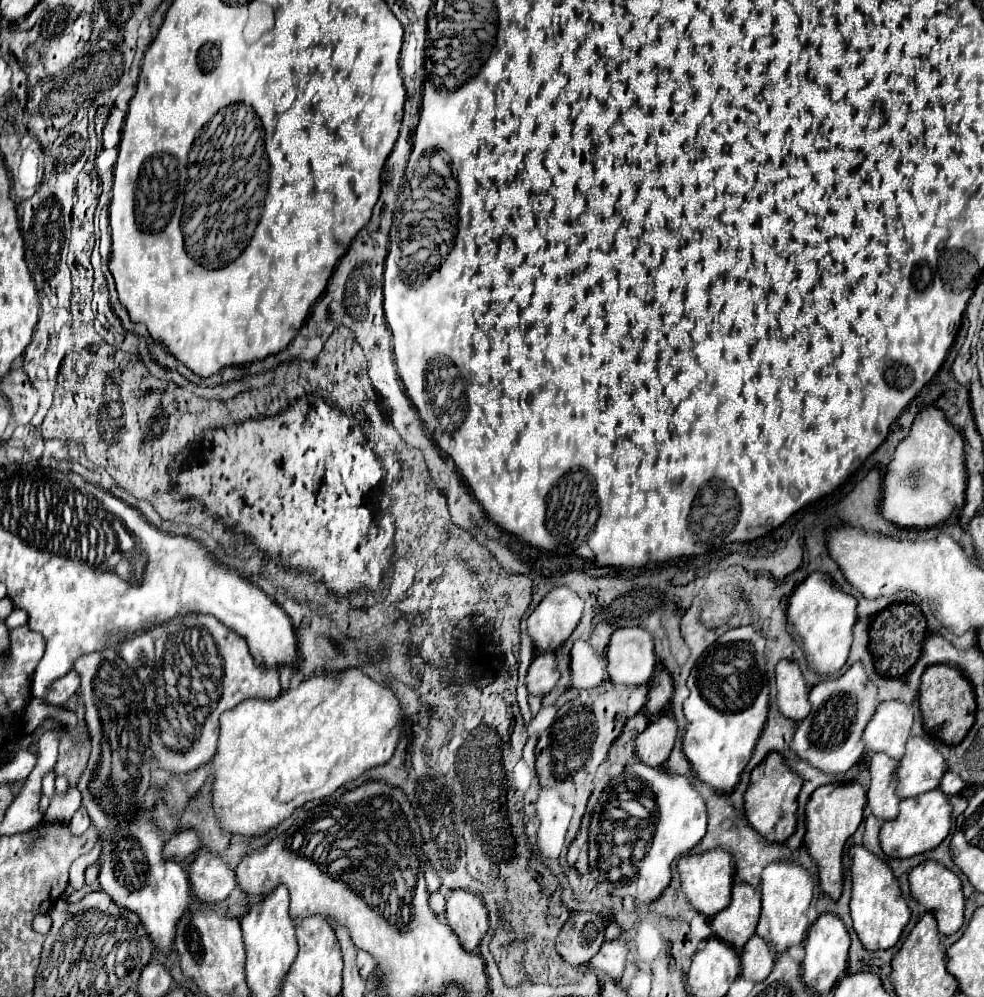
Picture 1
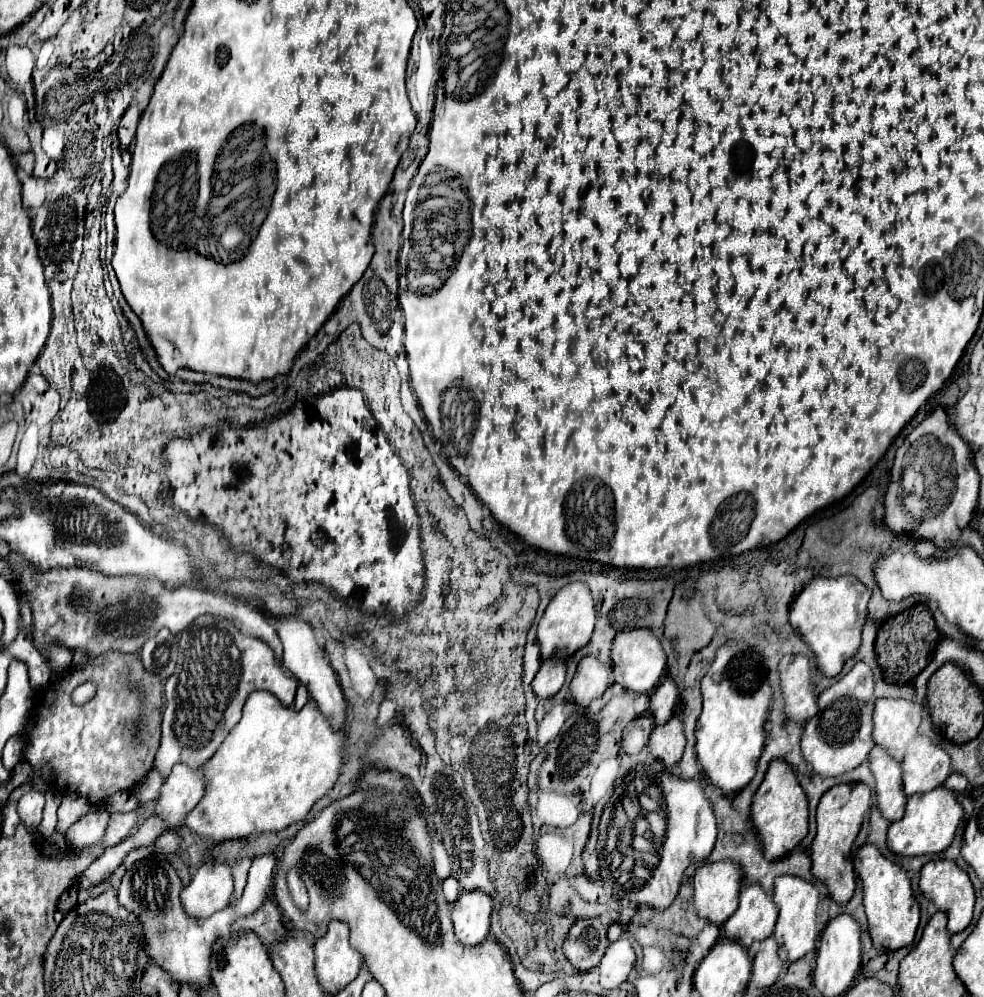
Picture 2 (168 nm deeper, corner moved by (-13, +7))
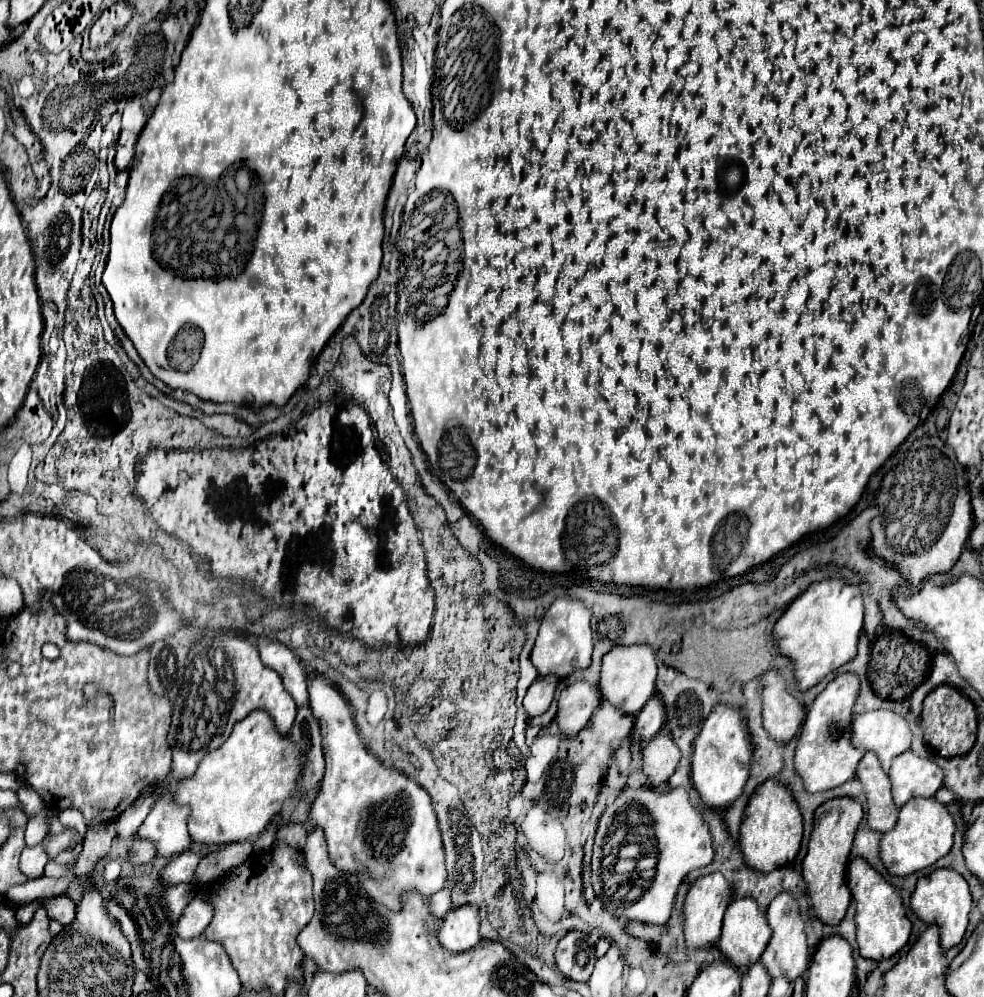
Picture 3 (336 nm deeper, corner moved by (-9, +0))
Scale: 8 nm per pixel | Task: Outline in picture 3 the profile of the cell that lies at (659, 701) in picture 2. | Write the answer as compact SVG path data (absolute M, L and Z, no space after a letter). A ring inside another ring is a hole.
M652 696L648 700L648 704L642 708L640 718L636 714L634 732L640 734L640 740L642 742L650 742L660 732L660 728L664 726L664 720L666 720L664 704L660 702L660 696Z

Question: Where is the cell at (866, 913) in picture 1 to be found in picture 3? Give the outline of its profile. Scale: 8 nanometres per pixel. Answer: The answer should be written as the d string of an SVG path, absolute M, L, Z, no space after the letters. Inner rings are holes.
M854 858L848 864L848 888L856 902L856 928L860 956L868 960L886 960L902 950L910 938L910 920L906 918L900 894L866 860Z

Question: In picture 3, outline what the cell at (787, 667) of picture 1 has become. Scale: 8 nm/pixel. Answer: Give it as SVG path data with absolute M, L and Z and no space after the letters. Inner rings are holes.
M770 670L762 678L762 724L768 736L776 742L792 740L802 722L804 722L804 706L786 690L784 678Z

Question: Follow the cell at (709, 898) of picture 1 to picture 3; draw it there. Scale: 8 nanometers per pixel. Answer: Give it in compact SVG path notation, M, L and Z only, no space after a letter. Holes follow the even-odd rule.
M712 872L708 876L698 878L684 900L684 938L686 938L686 948L704 948L710 944L718 942L720 930L722 930L722 918L732 902L732 890L724 876L720 872Z

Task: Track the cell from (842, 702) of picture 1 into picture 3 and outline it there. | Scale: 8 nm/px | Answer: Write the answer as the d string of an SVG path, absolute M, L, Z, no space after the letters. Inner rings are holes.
M840 674L816 696L812 708L806 714L796 746L794 768L800 774L804 788L812 794L836 788L854 778L856 766L864 756L862 750L850 744L850 722L854 718L852 708L858 698L858 690L860 682L854 674Z

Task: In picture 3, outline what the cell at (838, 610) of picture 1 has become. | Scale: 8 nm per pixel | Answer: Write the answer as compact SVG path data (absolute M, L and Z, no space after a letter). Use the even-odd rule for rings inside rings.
M822 580L808 586L780 616L774 626L774 640L778 652L794 666L794 678L798 690L808 690L818 684L826 674L838 670L856 656L856 644L862 630L864 606L858 586L842 580Z

